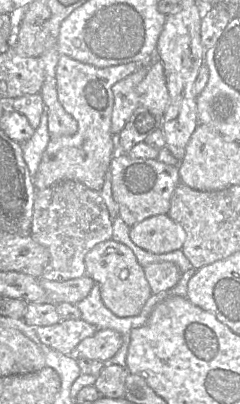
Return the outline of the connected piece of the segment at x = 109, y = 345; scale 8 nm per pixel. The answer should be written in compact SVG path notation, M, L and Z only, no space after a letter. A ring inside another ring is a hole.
M103 329L88 338L83 339L76 347L76 358L88 358L109 363L109 360L122 346L122 336L115 330Z

